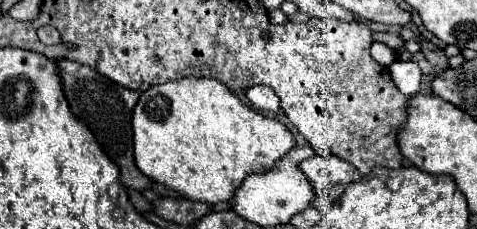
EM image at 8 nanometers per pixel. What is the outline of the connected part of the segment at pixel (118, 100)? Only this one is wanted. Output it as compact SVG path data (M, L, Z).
M56 59L54 63L58 67L58 75L62 79L62 91L64 91L66 99L68 99L70 111L94 133L94 137L98 139L98 143L102 145L106 155L112 157L112 161L120 167L122 183L126 187L136 189L136 191L146 189L150 185L150 179L146 179L140 173L140 169L134 165L134 159L132 159L134 147L132 147L130 117L132 117L132 109L134 109L140 93L110 81L108 77L100 75L98 71L94 71L88 65L68 61L68 59Z

